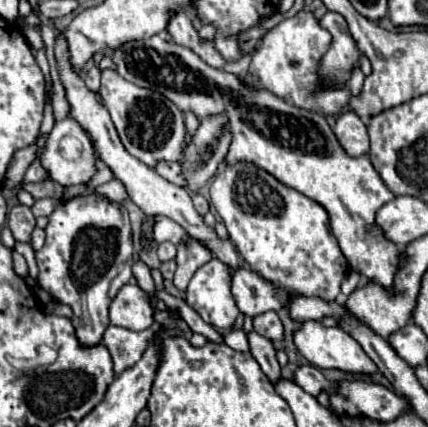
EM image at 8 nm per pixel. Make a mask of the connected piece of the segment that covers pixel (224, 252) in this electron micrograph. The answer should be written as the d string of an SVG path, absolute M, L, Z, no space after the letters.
M56 37L56 43L54 43L54 53L56 53L56 63L58 63L60 79L62 79L64 87L66 87L68 103L70 103L70 107L72 107L72 113L70 113L72 119L76 119L76 121L82 125L82 129L86 129L86 133L90 135L90 139L96 143L96 149L98 149L98 153L100 153L100 159L114 171L116 179L120 179L120 181L124 183L124 187L126 187L130 199L132 199L146 215L150 215L150 217L162 215L162 217L170 217L170 219L174 219L176 223L180 223L194 239L204 241L204 243L208 245L208 249L210 249L220 261L224 261L226 265L244 265L244 261L242 261L240 253L234 249L234 245L232 245L230 241L220 241L220 239L216 237L214 229L210 229L210 227L202 221L202 217L198 217L198 213L196 213L196 209L194 209L194 205L192 205L190 193L186 193L182 187L178 187L178 185L174 185L174 183L170 183L170 181L158 177L158 173L154 173L154 169L150 169L148 165L144 165L142 161L138 161L136 157L132 157L132 155L124 149L124 145L122 145L122 141L120 141L120 137L118 137L118 133L116 133L116 127L114 127L114 123L112 123L112 119L110 119L106 107L100 103L98 95L92 93L76 73L70 73L70 69L66 69L66 45L62 45L62 41L58 41L58 37Z

